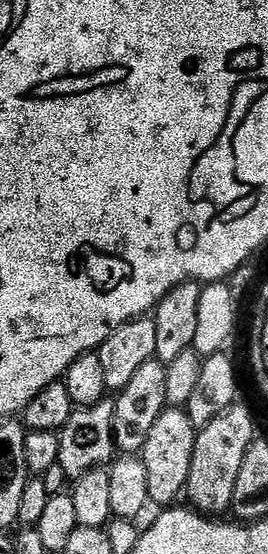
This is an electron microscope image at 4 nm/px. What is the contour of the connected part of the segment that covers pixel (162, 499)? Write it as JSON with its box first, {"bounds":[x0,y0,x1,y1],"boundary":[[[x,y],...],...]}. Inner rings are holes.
{"bounds":[142,408,198,508],"boundary":[[[166,408],[160,413],[158,420],[154,420],[154,428],[150,428],[150,436],[146,436],[142,451],[149,503],[157,502],[157,507],[168,508],[175,503],[172,501],[179,494],[181,497],[185,493],[197,433],[198,427],[192,423],[184,408]]]}

